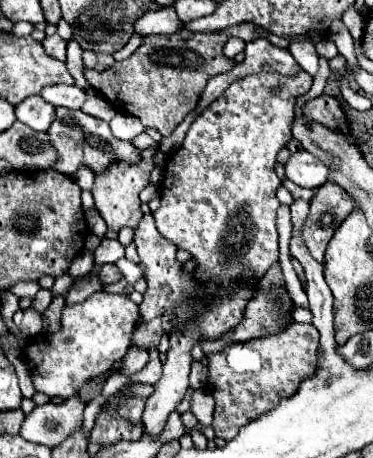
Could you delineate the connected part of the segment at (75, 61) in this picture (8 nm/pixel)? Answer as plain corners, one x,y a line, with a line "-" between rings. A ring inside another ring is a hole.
71,40
67,44
67,55
66,55
66,67
69,73
75,80
75,85
77,87
83,87
83,89
87,90
91,86
87,83
86,79
83,75
83,61
82,54
83,49
81,46
75,41

